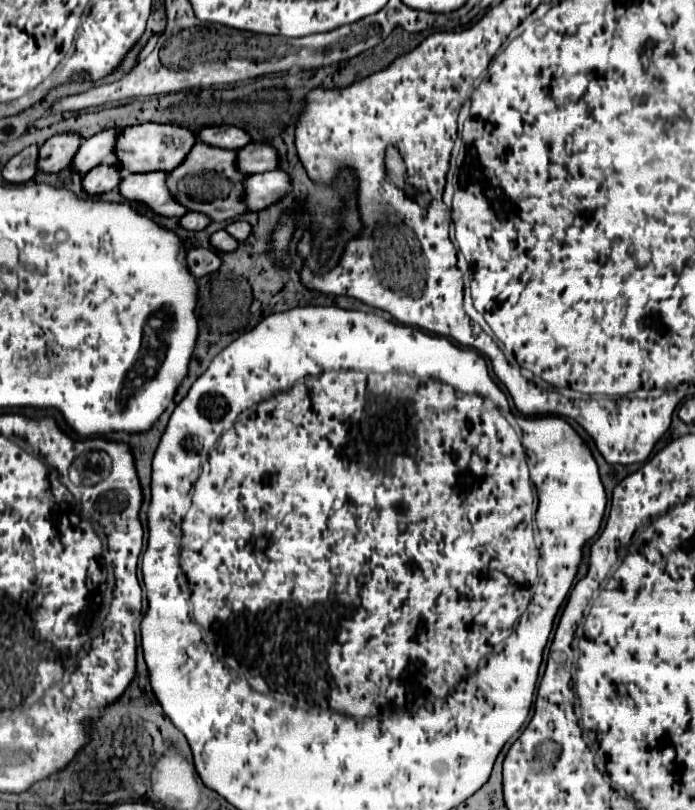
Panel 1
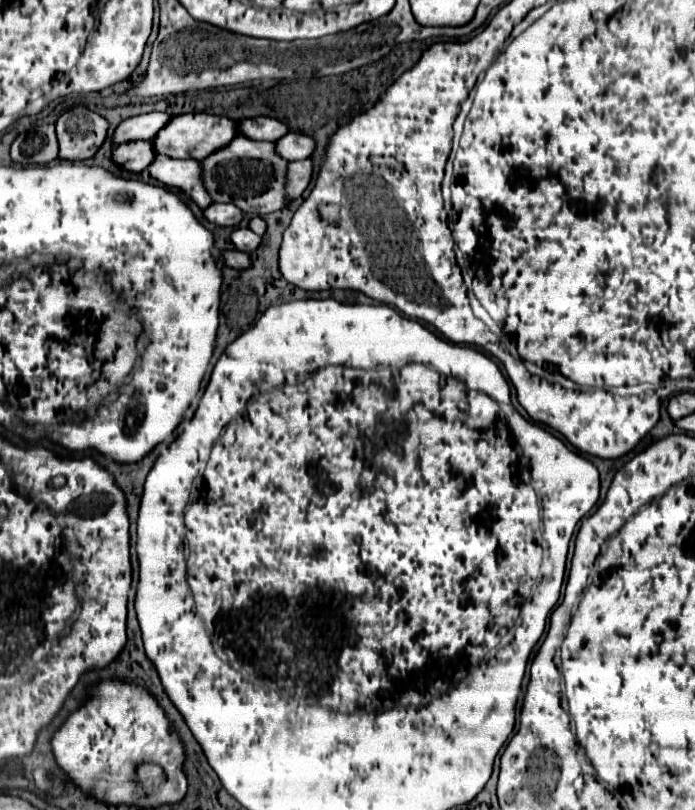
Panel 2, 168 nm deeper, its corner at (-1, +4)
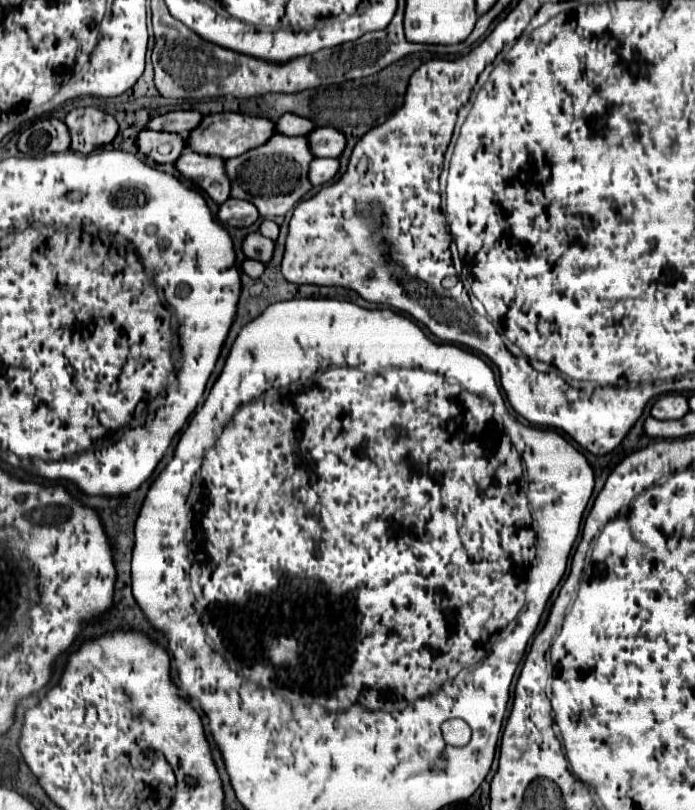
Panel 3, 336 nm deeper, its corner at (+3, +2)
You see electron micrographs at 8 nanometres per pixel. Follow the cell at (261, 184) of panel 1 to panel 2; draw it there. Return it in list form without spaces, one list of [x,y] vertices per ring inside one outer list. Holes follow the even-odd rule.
[[[301,160],[301,162],[291,162],[289,164],[289,174],[287,174],[287,196],[289,198],[299,198],[307,184],[311,182],[313,176],[313,160]]]

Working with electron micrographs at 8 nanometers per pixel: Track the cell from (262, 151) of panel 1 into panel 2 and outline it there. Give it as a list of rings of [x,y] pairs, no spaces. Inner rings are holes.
[[[291,132],[287,134],[287,138],[277,140],[277,154],[281,154],[281,158],[287,160],[305,160],[313,154],[313,150],[315,150],[315,140],[307,134]]]

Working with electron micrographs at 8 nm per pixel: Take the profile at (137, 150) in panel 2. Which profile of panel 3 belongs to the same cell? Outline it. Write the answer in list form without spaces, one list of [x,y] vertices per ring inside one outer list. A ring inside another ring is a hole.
[[[143,130],[139,132],[135,144],[139,154],[147,160],[153,160],[155,164],[173,164],[185,148],[185,138],[179,134]]]

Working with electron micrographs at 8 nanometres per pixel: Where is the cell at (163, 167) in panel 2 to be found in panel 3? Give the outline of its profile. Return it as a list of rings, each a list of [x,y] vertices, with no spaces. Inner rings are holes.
[[[181,152],[175,168],[185,180],[199,186],[215,204],[223,204],[229,198],[229,180],[225,178],[223,158],[201,156],[195,152]]]

